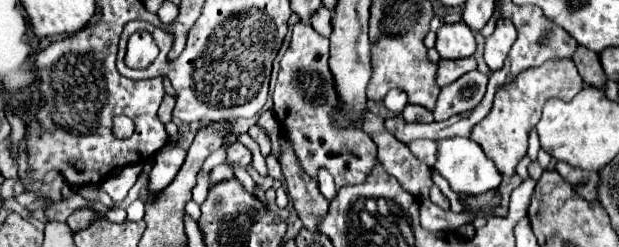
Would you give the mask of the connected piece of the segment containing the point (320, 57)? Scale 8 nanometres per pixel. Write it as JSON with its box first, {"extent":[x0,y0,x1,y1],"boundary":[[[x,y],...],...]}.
{"extent":[274,20,376,186],"boundary":[[[300,20],[292,30],[292,42],[280,60],[280,72],[274,88],[274,112],[286,128],[286,136],[294,140],[294,152],[302,168],[316,178],[318,168],[326,166],[334,176],[336,186],[360,184],[374,166],[376,148],[370,136],[366,136],[360,128],[334,128],[332,126],[332,108],[336,106],[336,90],[334,80],[328,68],[328,48],[330,40],[318,34],[308,22]]]}

